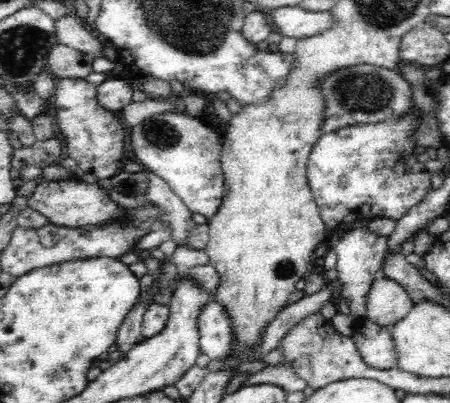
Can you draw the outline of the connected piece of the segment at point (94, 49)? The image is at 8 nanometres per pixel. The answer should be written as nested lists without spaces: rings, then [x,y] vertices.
[[[62,17],[56,23],[56,40],[58,44],[88,53],[94,58],[104,57],[104,50],[107,44],[99,41],[98,37],[90,33],[91,27],[84,24],[78,17]]]

